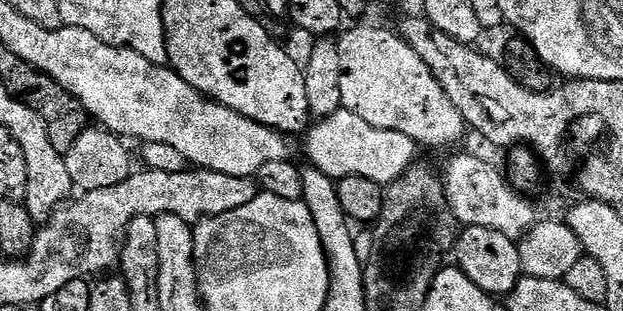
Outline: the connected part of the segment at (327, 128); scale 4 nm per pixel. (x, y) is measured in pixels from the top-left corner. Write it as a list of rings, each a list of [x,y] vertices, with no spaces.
[[[346,110],[312,123],[305,133],[305,139],[306,163],[336,182],[341,178],[360,176],[373,178],[373,182],[386,186],[401,178],[401,174],[405,174],[405,170],[409,170],[417,160],[414,140],[405,138],[405,134],[397,134],[397,130],[369,126],[365,118],[357,118],[357,114]]]

